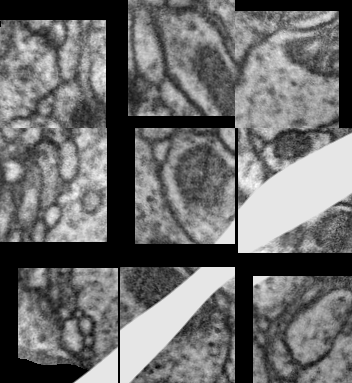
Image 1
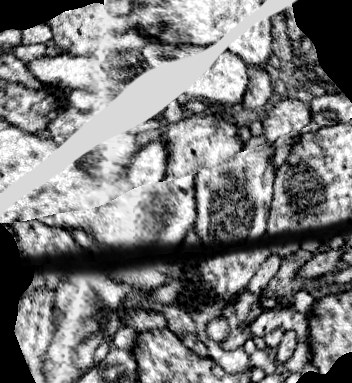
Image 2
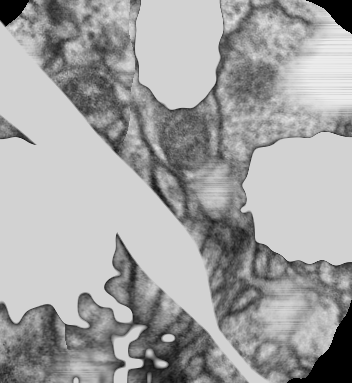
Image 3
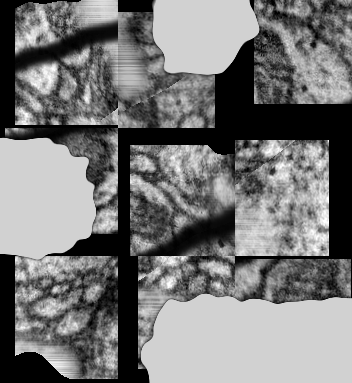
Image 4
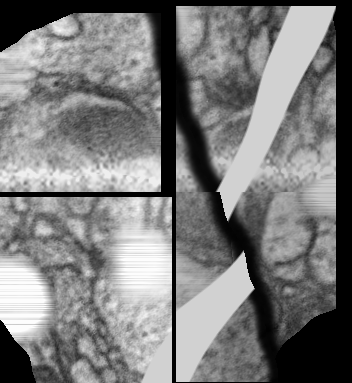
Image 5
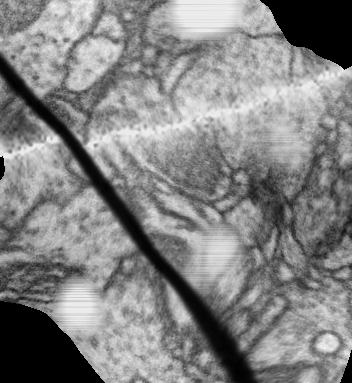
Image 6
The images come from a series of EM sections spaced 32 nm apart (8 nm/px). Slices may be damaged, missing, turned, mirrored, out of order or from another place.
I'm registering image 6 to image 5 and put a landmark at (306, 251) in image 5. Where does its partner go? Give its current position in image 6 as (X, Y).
(89, 35)

